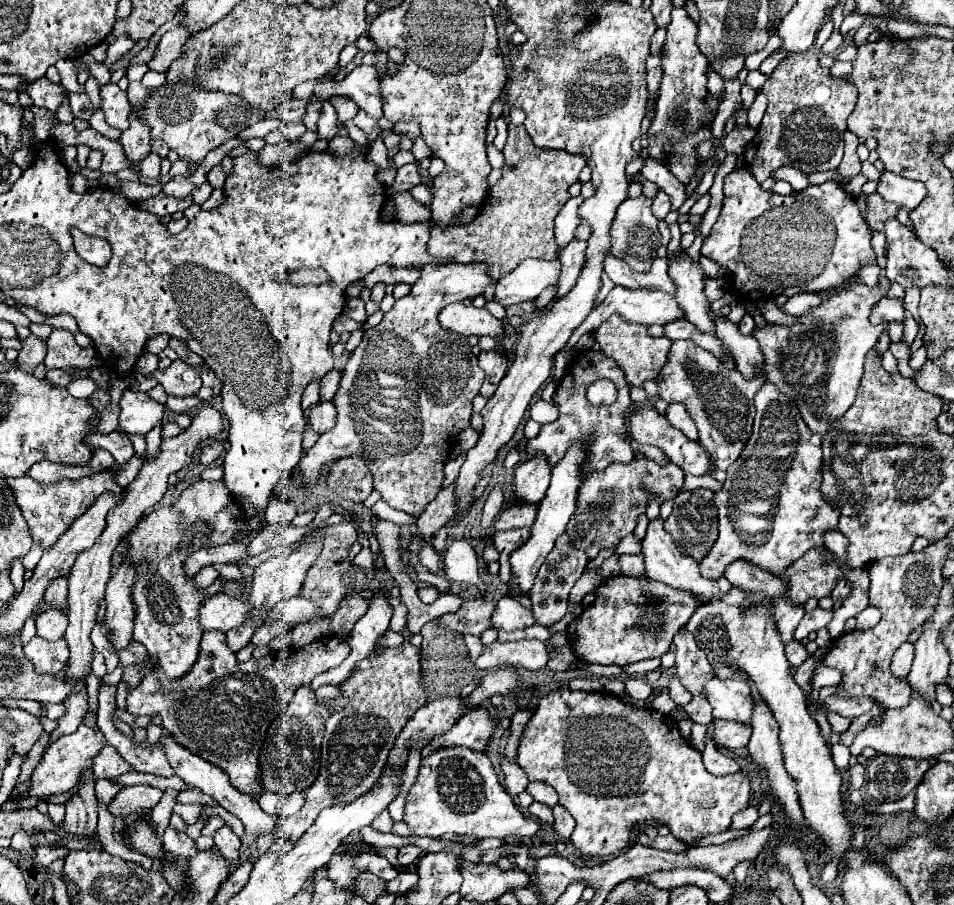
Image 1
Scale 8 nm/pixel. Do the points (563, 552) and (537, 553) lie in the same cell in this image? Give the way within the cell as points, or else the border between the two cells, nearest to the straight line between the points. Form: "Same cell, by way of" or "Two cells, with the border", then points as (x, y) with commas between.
Two cells, with the border (529, 596), (542, 564), (545, 563), (545, 559), (548, 559), (549, 553), (555, 547), (557, 539), (563, 533), (566, 533)

